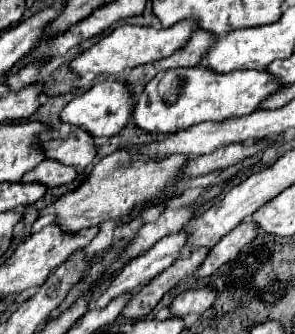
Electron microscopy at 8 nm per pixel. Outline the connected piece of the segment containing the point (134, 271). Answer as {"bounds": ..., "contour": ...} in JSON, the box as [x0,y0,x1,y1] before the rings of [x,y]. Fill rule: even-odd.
{"bounds":[96,231,186,309],"contour":[[[184,231],[162,237],[152,249],[148,249],[146,253],[142,253],[140,257],[130,261],[120,271],[120,275],[114,277],[114,281],[108,285],[108,289],[96,299],[96,307],[104,309],[112,299],[116,299],[124,293],[132,293],[132,291],[136,291],[136,287],[154,279],[160,271],[164,271],[168,265],[172,265],[180,257],[184,239],[186,239]]]}

